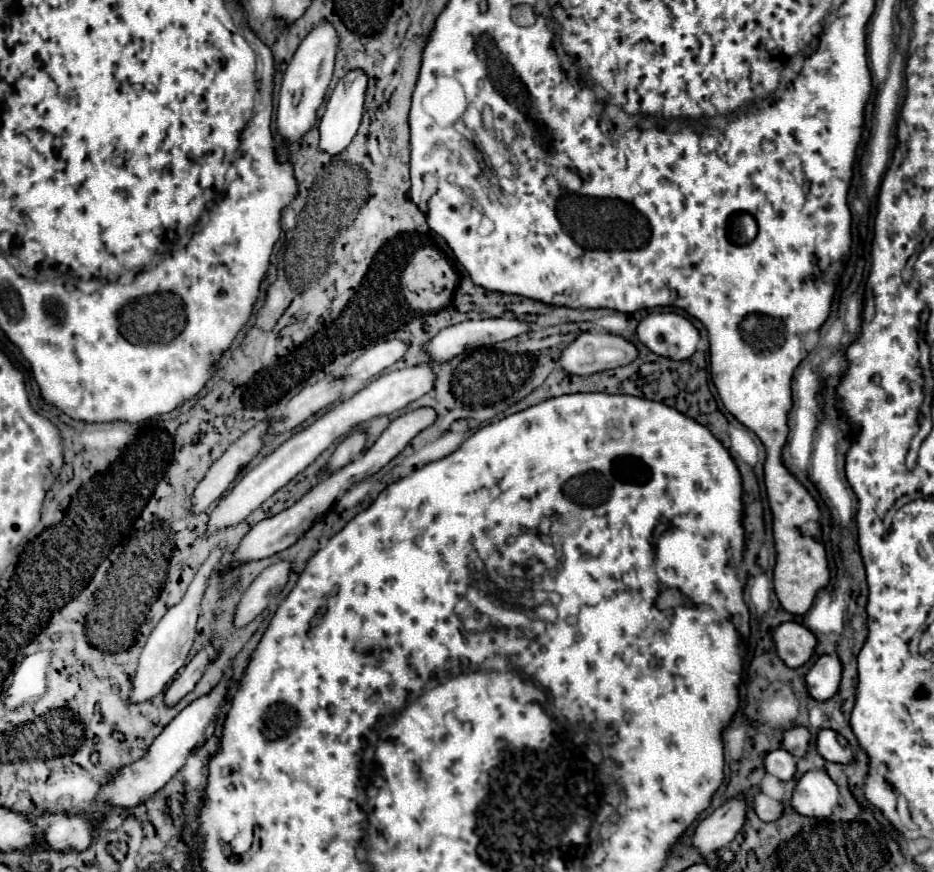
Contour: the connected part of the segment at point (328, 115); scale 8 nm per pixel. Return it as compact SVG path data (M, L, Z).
M351 69L335 87L335 91L331 93L327 105L325 105L325 113L321 117L321 125L319 125L319 131L321 131L321 141L319 141L319 147L327 153L339 153L343 151L351 141L353 137L357 135L357 129L361 125L361 117L363 117L363 103L365 103L365 91L367 91L367 73L363 69Z

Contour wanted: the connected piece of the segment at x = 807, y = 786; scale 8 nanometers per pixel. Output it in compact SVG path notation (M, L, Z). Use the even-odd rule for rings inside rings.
M807 771L793 791L793 807L807 817L829 817L839 807L839 787L825 771Z

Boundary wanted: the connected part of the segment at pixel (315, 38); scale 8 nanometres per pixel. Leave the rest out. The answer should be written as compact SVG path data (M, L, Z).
M321 21L321 25L313 27L307 33L307 37L297 47L293 59L289 61L287 71L283 75L277 107L277 129L287 141L297 141L311 129L317 109L321 107L325 91L331 83L335 55L337 55L337 31L333 29L333 25L329 25L329 21Z

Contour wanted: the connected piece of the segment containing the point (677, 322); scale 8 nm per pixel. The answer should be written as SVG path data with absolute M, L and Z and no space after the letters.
M677 313L647 315L637 327L637 337L653 353L673 361L689 359L697 351L697 343L701 339L693 323Z

